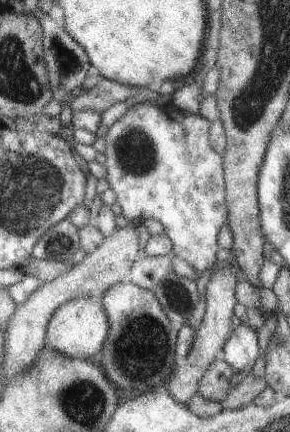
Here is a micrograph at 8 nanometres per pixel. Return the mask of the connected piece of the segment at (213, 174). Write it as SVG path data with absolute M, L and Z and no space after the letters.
M150 102L137 103L130 107L130 109L108 129L105 134L105 147L103 152L106 156L106 162L104 164L106 168L105 179L116 194L117 202L122 208L121 216L125 217L128 221L136 218L156 219L160 221L164 227L164 232L168 234L170 241L173 243L171 254L189 263L197 273L197 279L205 269L208 269L216 261L216 253L220 249L217 243L217 235L220 229L229 222L225 194L223 157L210 146L208 138L211 124L209 119L206 119L200 114L184 115L180 110L176 109L172 103L168 103L164 106L150 105Z

